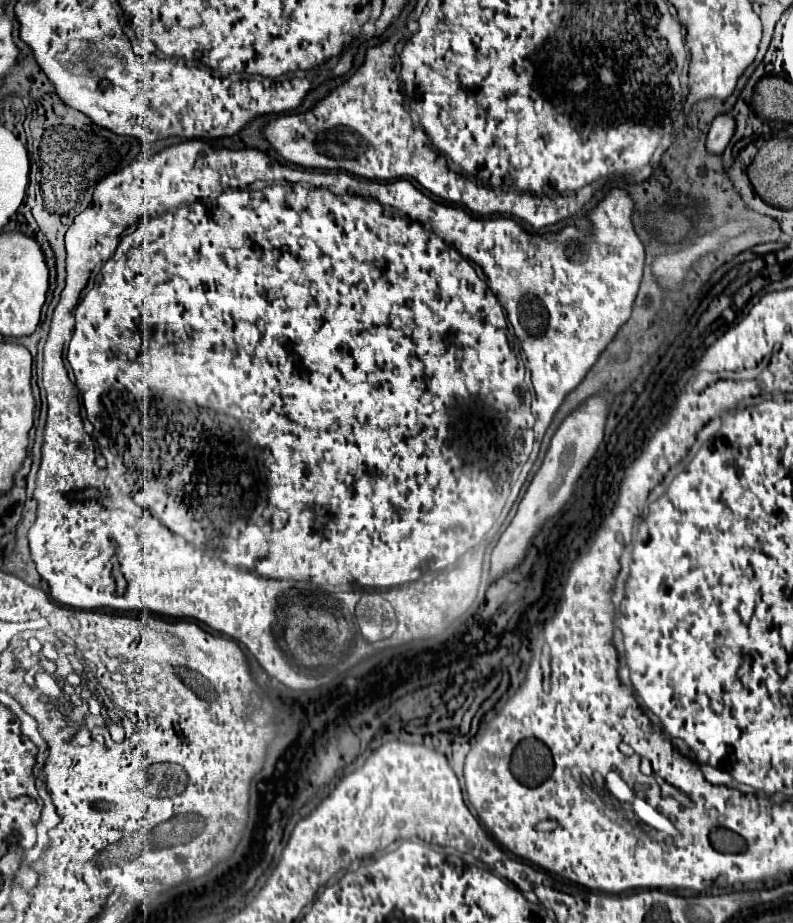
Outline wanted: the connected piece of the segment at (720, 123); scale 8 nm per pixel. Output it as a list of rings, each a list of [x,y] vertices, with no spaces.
[[[718,116],[710,126],[710,132],[708,132],[708,138],[706,138],[706,150],[710,154],[720,156],[724,152],[726,144],[730,142],[732,134],[734,134],[732,116]]]

